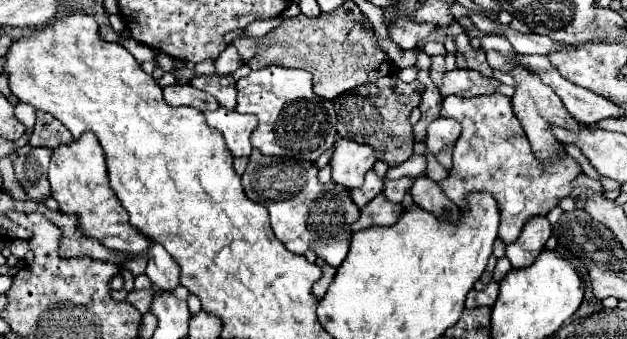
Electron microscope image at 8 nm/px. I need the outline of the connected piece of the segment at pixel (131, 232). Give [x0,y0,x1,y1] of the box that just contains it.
[48,132,150,276]

